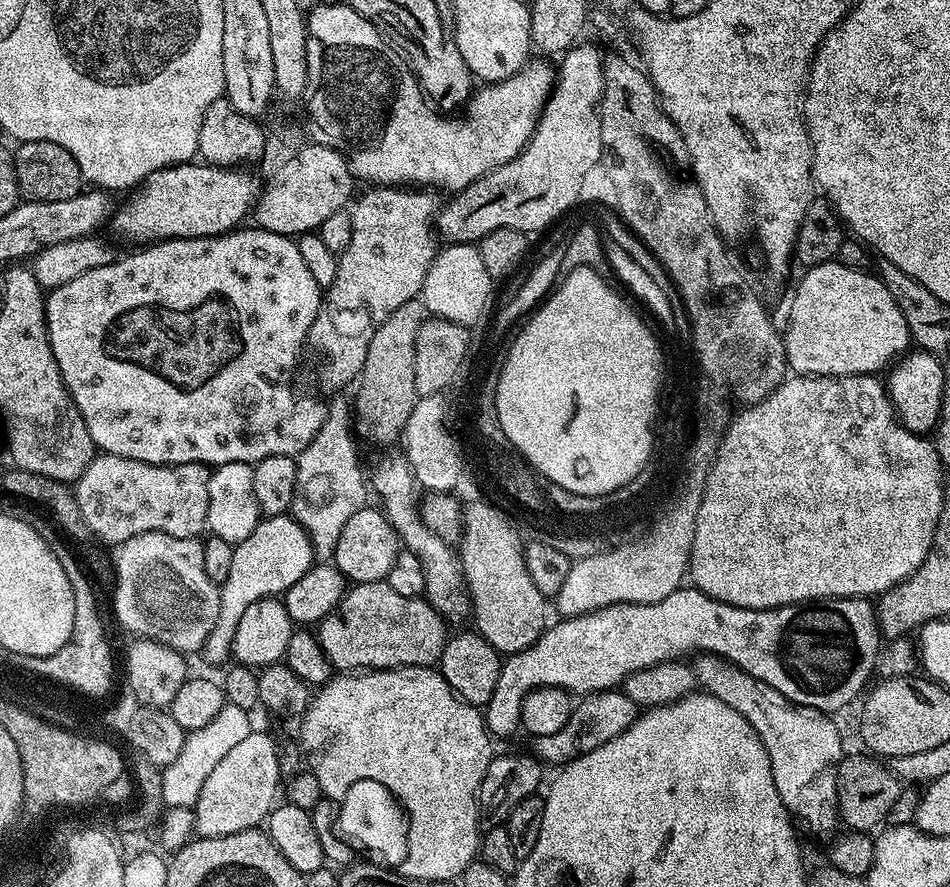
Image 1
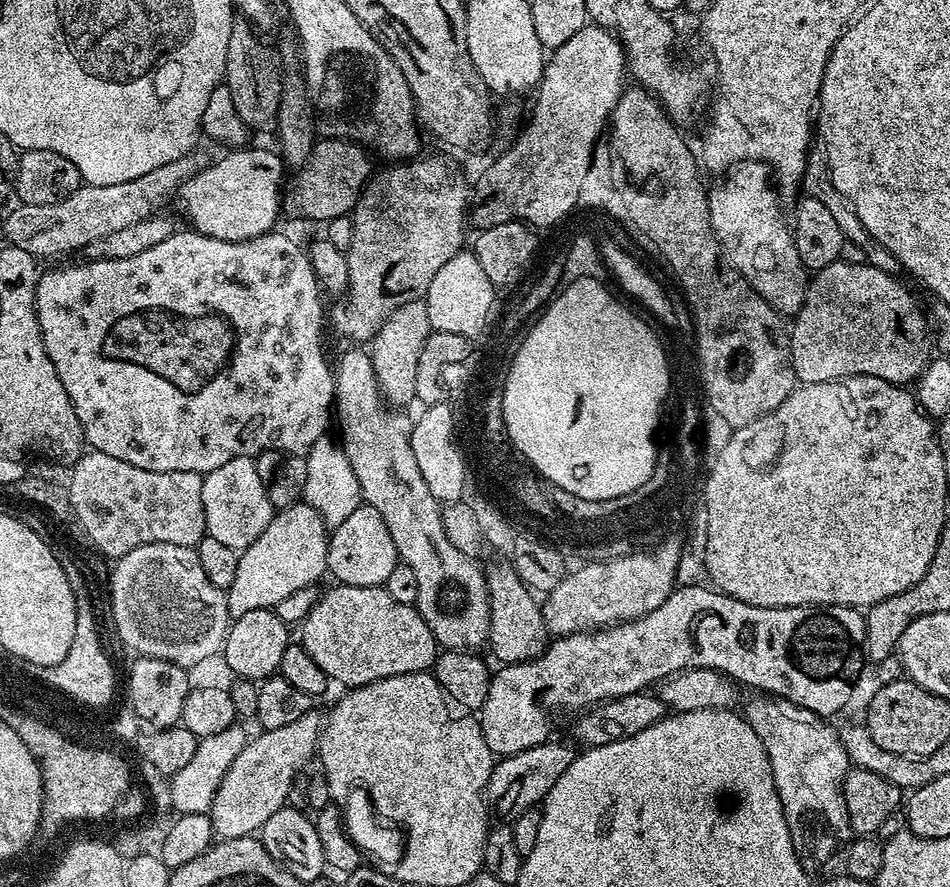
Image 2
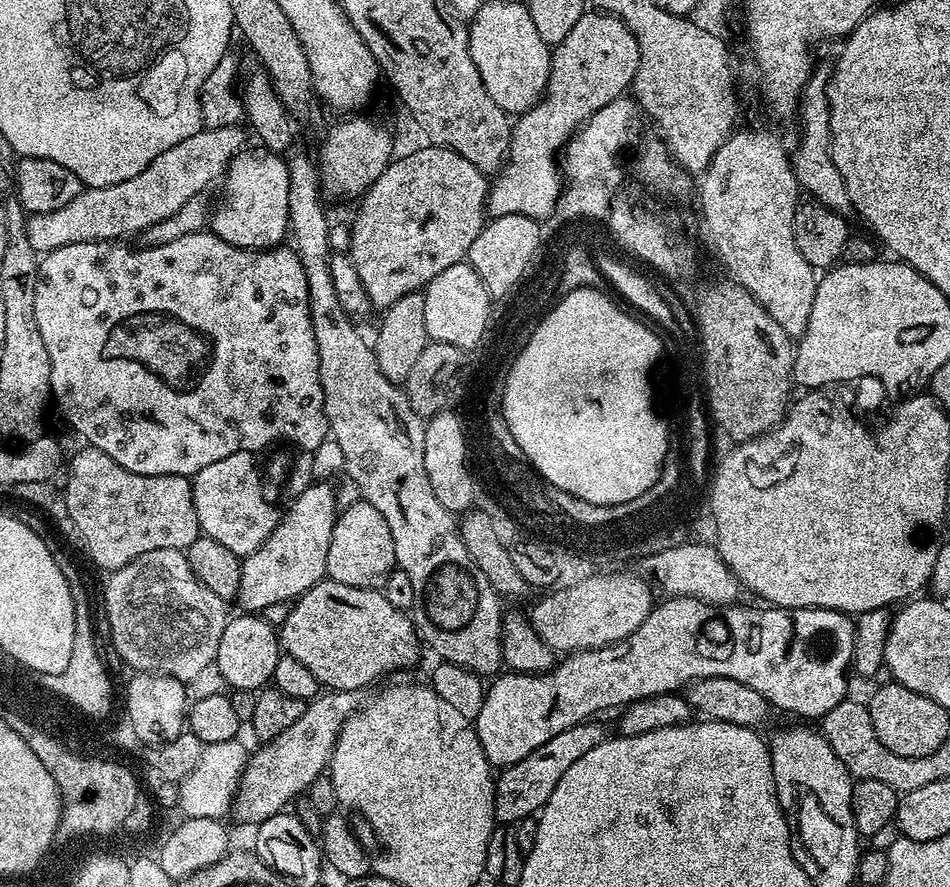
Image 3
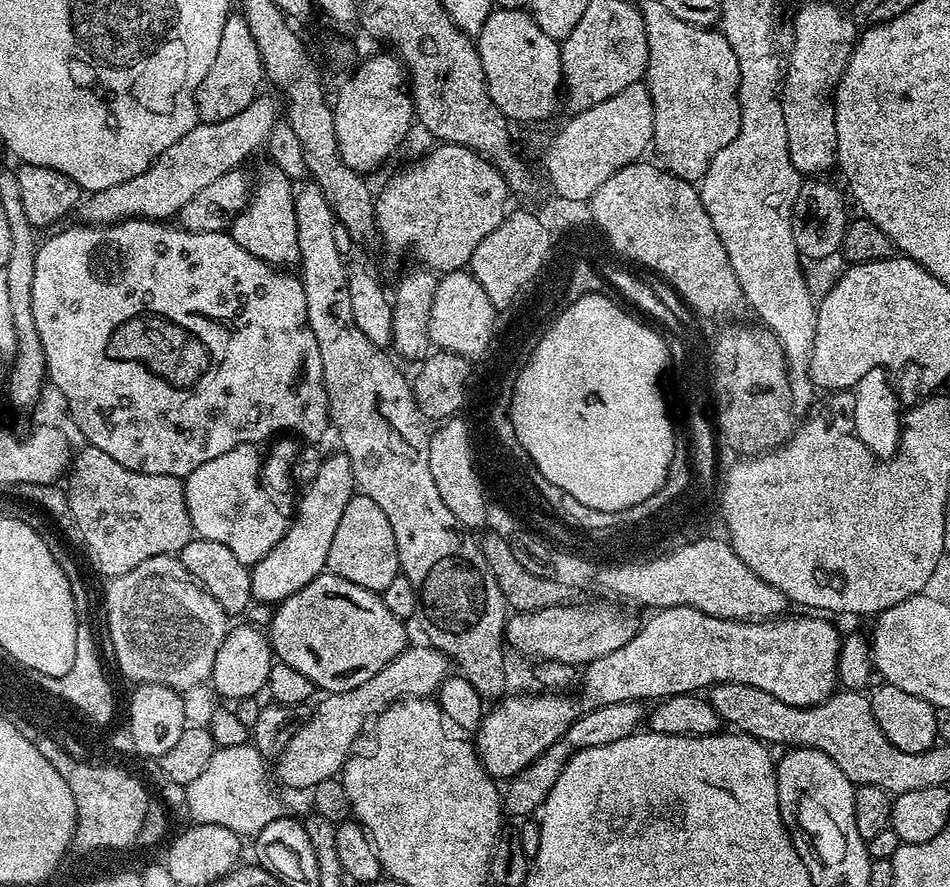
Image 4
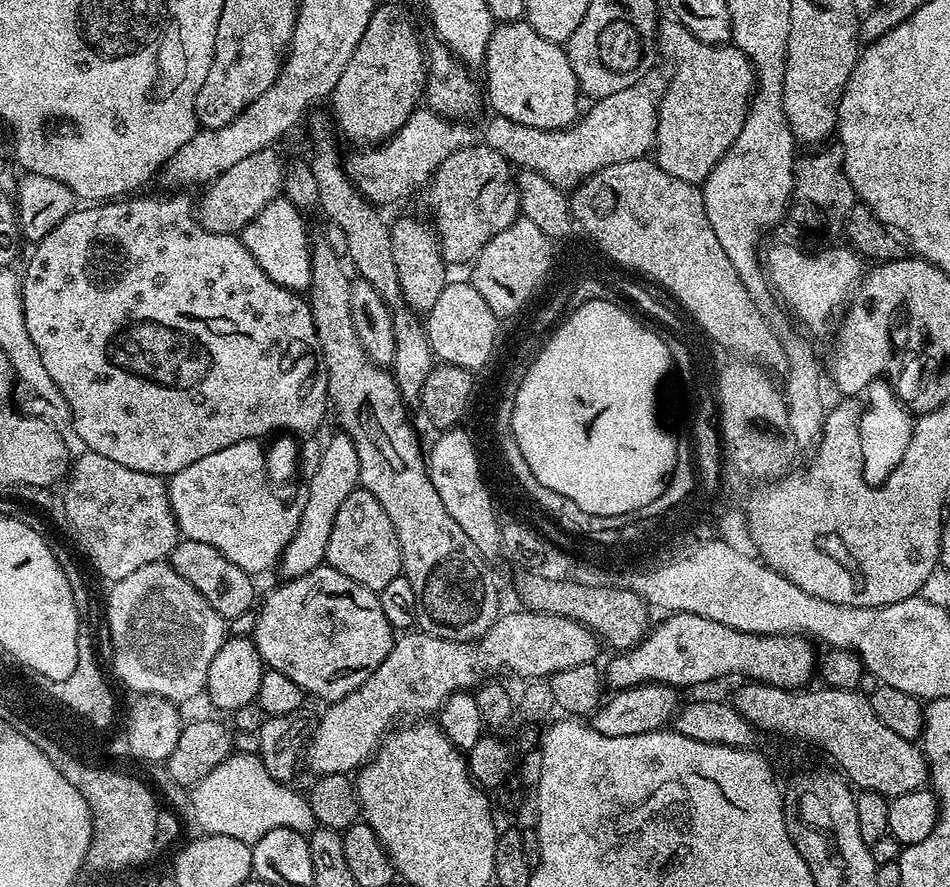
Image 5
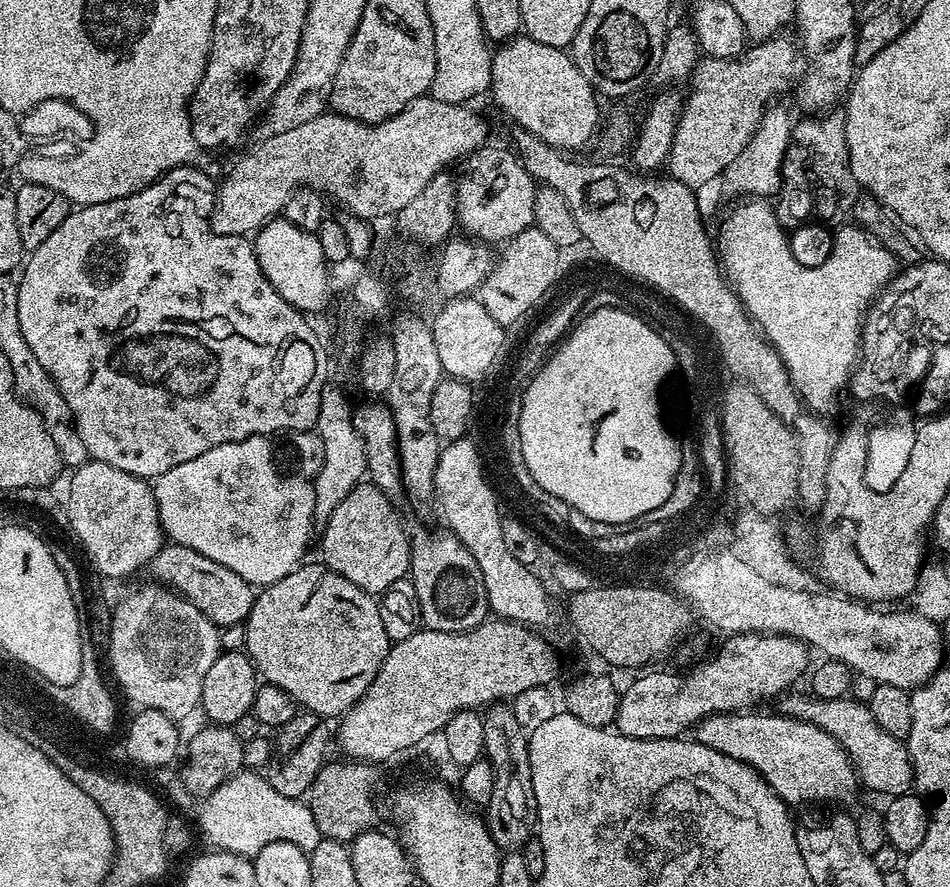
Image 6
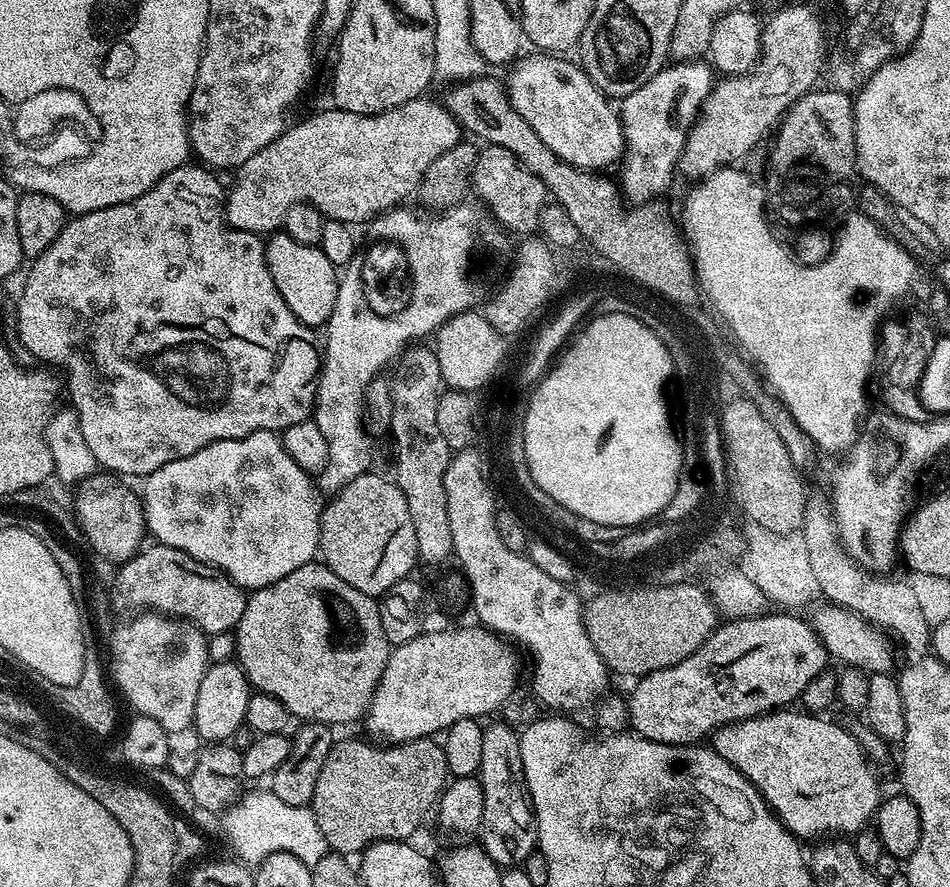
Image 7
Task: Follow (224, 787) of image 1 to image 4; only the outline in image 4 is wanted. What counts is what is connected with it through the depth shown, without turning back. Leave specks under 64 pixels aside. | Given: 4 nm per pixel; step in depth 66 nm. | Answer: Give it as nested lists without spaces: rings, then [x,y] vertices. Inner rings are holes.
[[[423,647],[405,648],[398,658],[394,658],[394,662],[382,666],[382,670],[378,670],[370,682],[362,682],[362,686],[354,686],[354,690],[327,693],[323,697],[324,701],[311,709],[308,719],[294,734],[294,738],[290,738],[283,754],[278,757],[276,772],[274,768],[275,779],[277,776],[288,788],[311,790],[318,782],[339,777],[369,721],[396,700],[409,696],[431,697],[448,679],[450,661],[437,648]]]

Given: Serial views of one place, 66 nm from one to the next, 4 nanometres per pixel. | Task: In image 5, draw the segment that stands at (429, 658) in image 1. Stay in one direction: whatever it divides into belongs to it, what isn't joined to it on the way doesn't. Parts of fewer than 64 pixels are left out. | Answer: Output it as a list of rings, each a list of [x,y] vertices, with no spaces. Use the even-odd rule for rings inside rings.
[[[321,566],[302,574],[293,580],[285,579],[259,605],[256,612],[256,631],[254,639],[256,649],[264,659],[268,668],[278,670],[278,674],[286,674],[290,682],[294,682],[309,697],[317,696],[323,702],[341,700],[350,694],[390,654],[394,643],[394,629],[386,622],[386,614],[382,614],[382,606],[377,593],[366,586],[354,582],[354,578],[346,578],[346,574],[338,574],[338,570]]]

